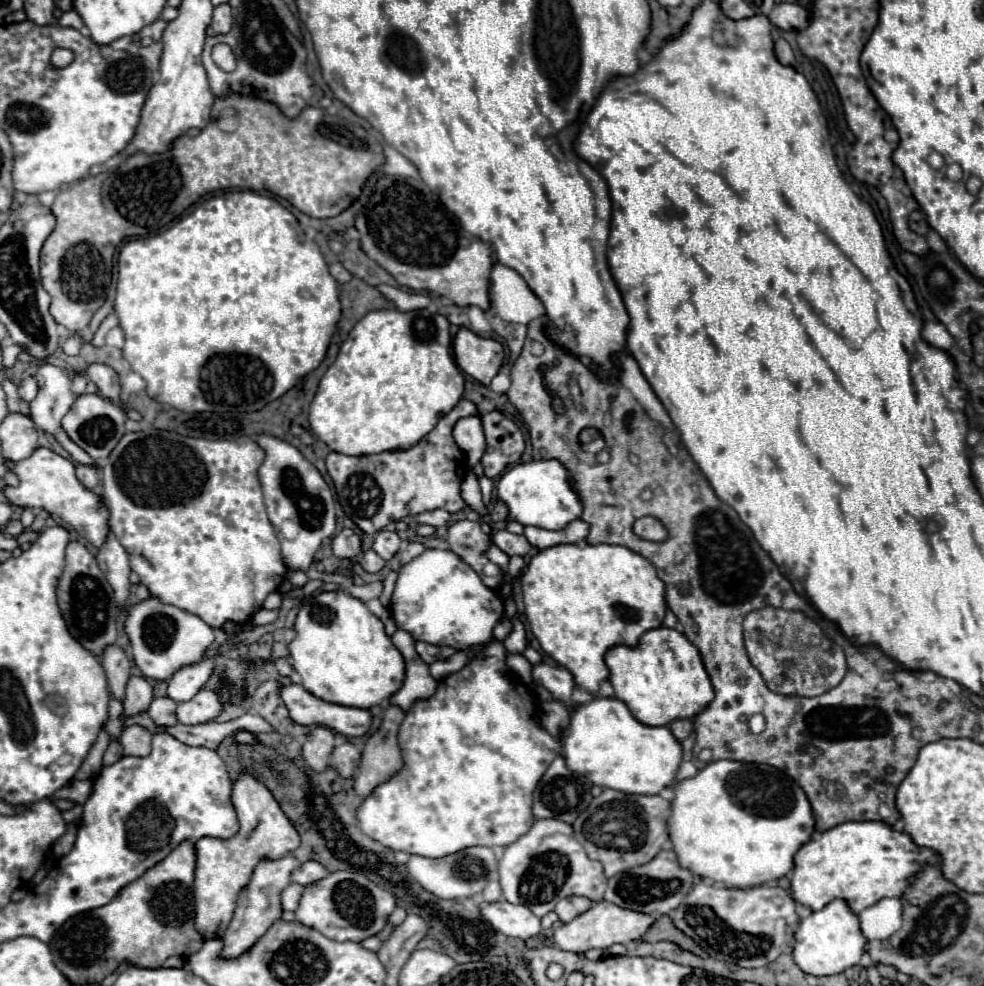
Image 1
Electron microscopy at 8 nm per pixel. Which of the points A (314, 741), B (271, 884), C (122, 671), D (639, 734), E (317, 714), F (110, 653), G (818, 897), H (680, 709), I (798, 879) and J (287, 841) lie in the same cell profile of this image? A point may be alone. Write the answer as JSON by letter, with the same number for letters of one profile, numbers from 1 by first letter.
{"A":1,"B":2,"C":3,"D":4,"E":5,"F":3,"G":6,"H":7,"I":6,"J":8}

